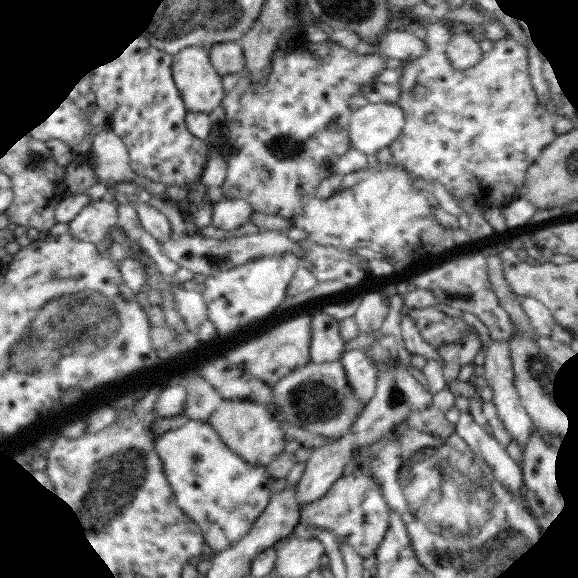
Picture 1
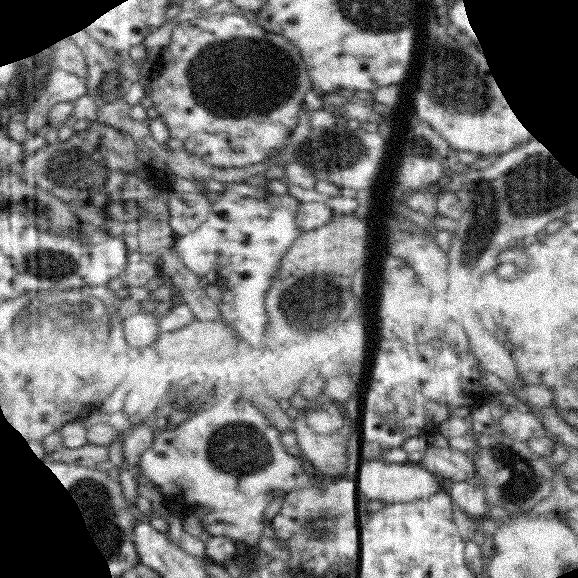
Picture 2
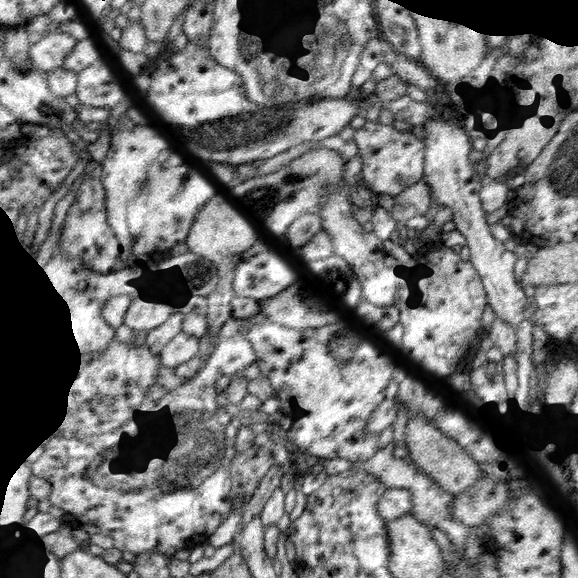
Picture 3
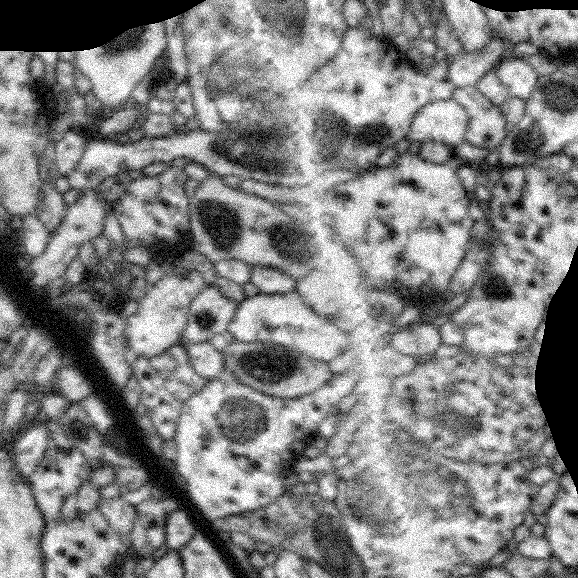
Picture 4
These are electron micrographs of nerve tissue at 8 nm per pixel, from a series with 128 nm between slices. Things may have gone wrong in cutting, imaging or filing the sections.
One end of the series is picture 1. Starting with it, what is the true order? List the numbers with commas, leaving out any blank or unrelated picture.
1, 3, 4, 2

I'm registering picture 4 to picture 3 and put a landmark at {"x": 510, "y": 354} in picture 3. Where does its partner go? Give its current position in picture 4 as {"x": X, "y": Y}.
{"x": 51, "y": 355}

